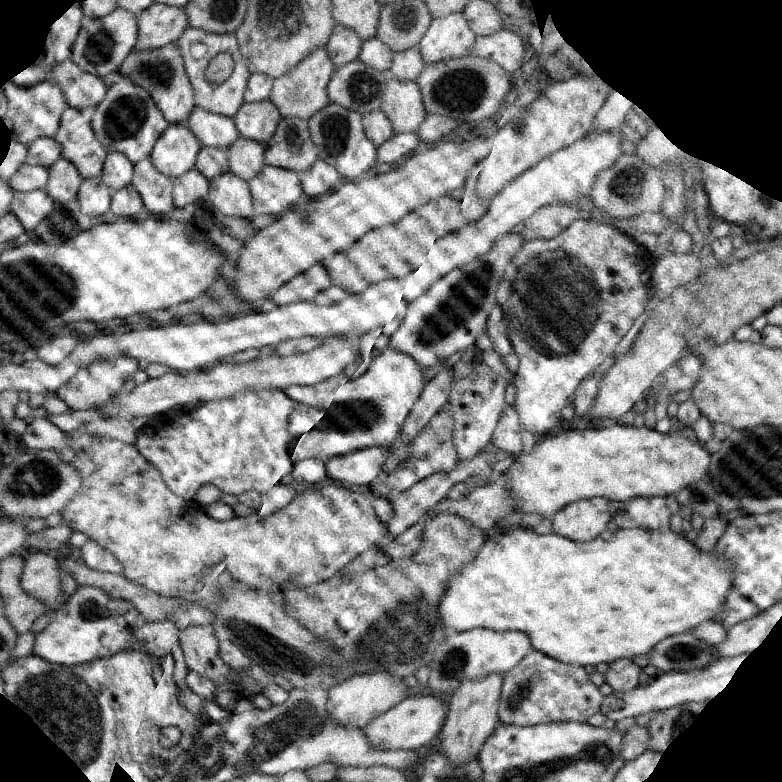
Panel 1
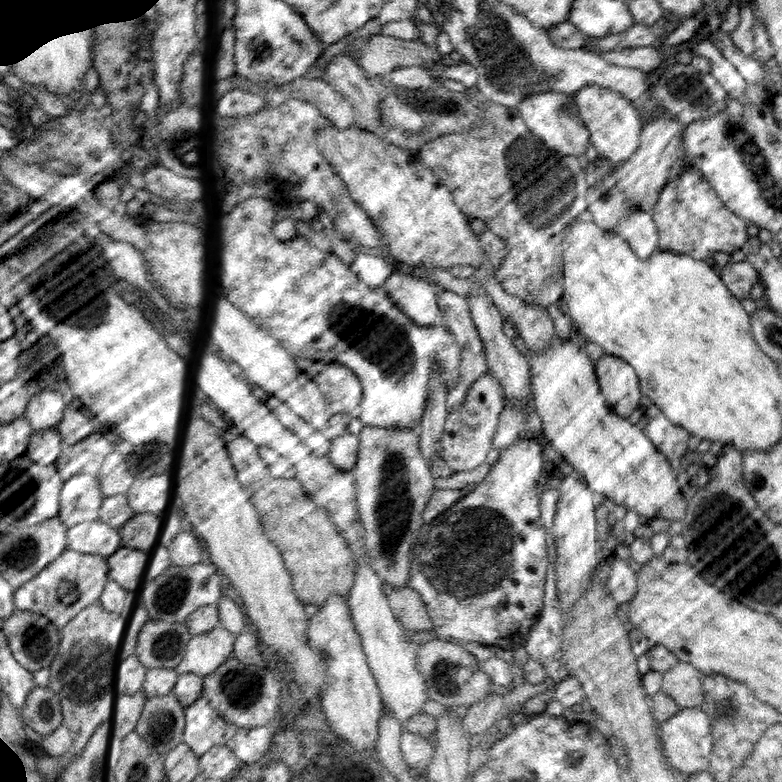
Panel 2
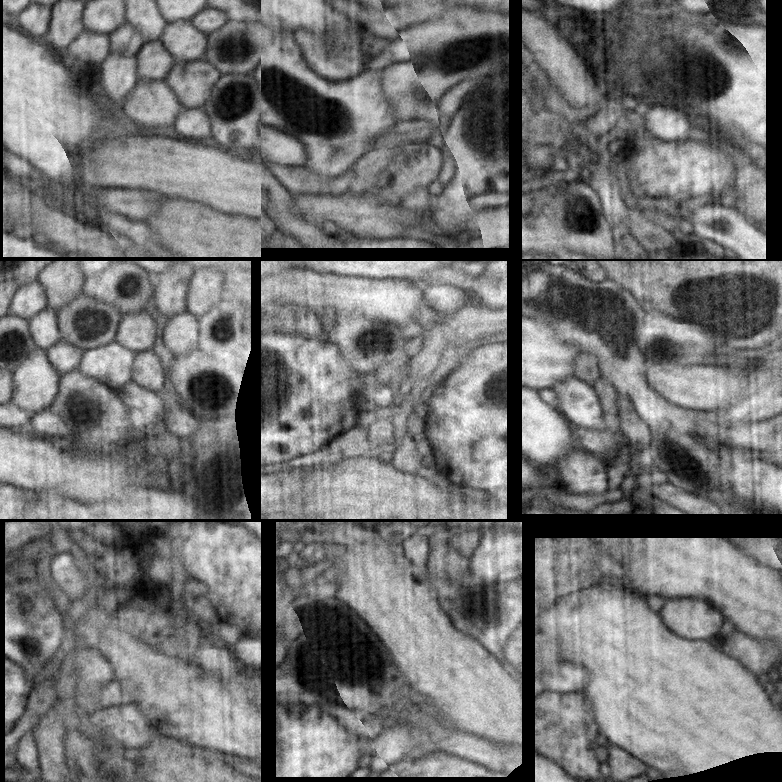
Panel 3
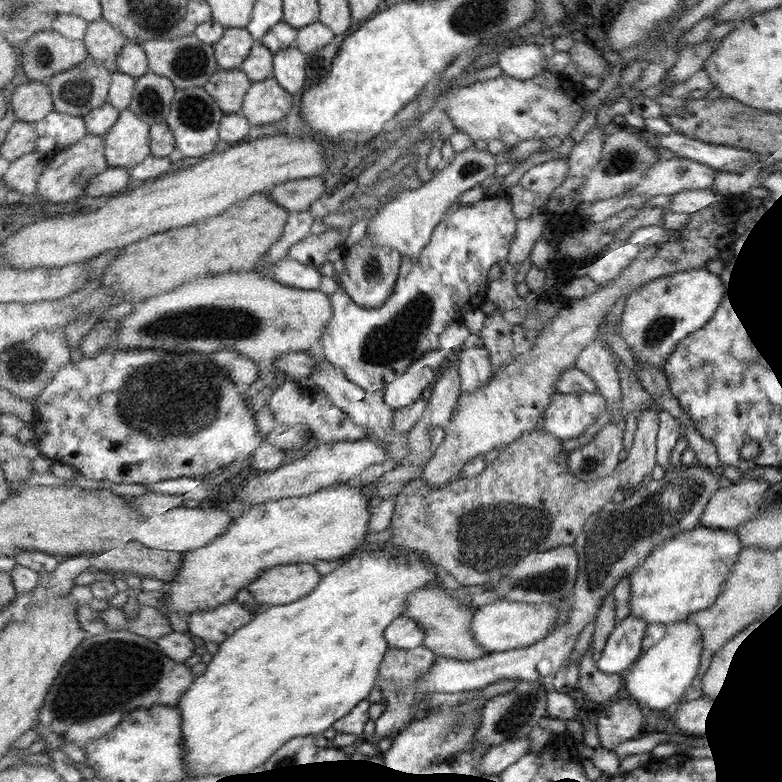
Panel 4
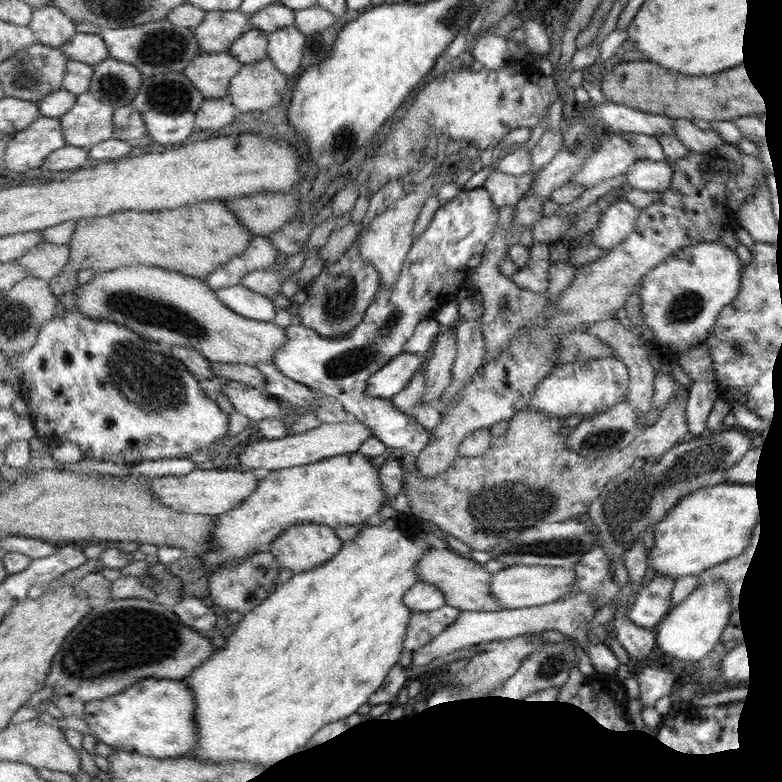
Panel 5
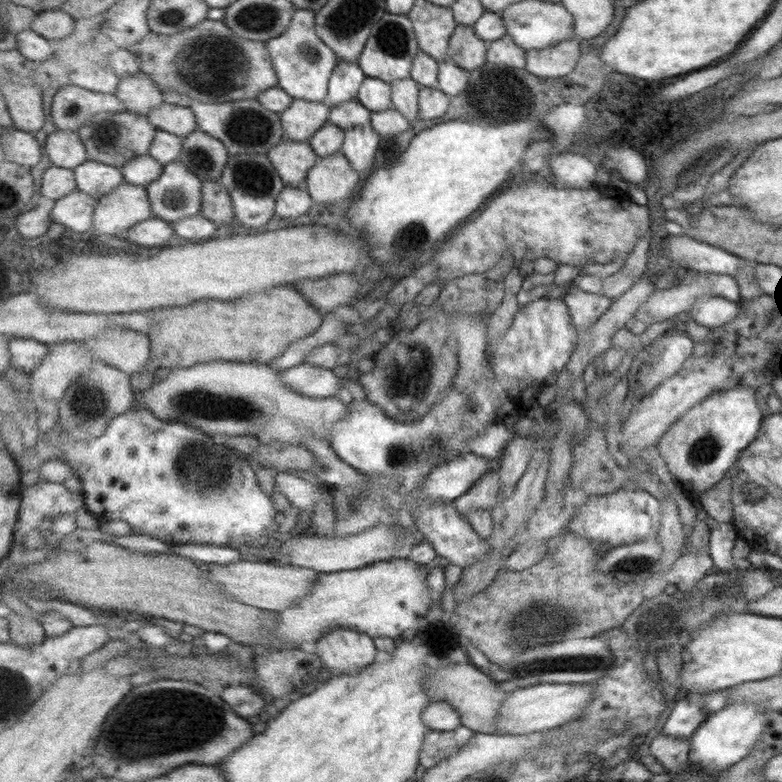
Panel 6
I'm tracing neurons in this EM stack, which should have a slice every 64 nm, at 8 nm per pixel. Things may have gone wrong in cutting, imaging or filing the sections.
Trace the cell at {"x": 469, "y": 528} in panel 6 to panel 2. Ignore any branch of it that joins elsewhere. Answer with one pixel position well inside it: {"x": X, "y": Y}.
{"x": 302, "y": 295}

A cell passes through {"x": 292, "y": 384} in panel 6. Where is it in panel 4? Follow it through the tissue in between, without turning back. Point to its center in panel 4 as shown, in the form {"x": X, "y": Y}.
{"x": 289, "y": 272}

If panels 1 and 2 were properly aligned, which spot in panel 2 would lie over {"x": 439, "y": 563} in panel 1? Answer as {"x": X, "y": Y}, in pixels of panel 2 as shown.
{"x": 534, "y": 258}

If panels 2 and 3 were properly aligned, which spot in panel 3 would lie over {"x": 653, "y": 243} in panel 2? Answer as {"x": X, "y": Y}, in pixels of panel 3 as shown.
{"x": 571, "y": 686}

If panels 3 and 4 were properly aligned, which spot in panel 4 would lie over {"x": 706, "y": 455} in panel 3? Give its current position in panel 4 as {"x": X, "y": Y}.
{"x": 501, "y": 698}

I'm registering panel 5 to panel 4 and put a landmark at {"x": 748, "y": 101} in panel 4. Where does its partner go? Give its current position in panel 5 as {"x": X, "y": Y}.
{"x": 677, "y": 61}

